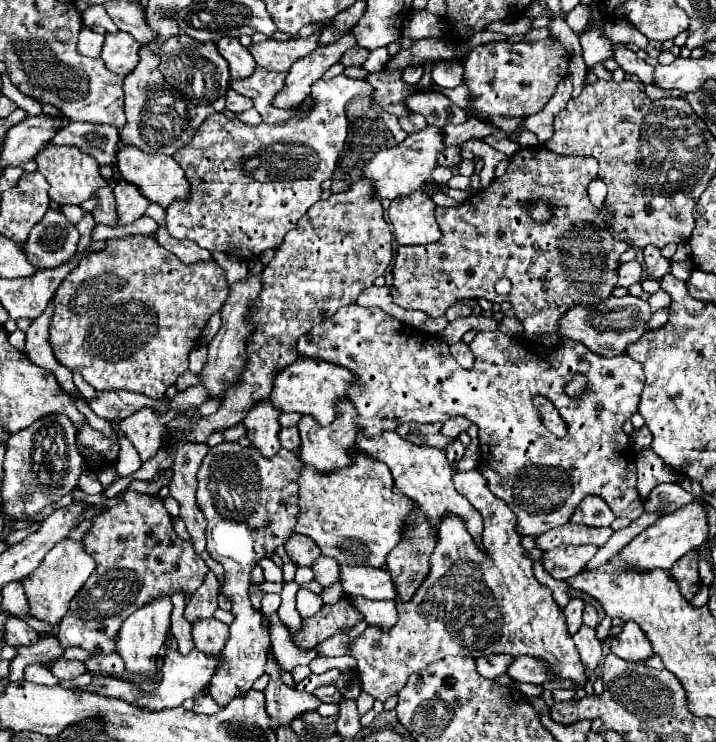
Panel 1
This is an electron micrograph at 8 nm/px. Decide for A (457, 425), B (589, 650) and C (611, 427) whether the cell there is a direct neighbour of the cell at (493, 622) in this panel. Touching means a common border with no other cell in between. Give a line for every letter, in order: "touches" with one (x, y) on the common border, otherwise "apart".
A: apart
B: touches (577, 652)
C: touches (501, 499)

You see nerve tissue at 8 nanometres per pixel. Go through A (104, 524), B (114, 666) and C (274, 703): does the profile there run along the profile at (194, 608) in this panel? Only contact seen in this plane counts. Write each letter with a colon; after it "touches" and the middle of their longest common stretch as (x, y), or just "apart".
A: touches (200, 585)
B: apart
C: apart

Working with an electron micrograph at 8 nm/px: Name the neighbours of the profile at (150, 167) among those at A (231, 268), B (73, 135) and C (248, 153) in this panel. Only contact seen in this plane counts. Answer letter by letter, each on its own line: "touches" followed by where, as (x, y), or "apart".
A: apart
B: touches (115, 155)
C: touches (187, 181)

